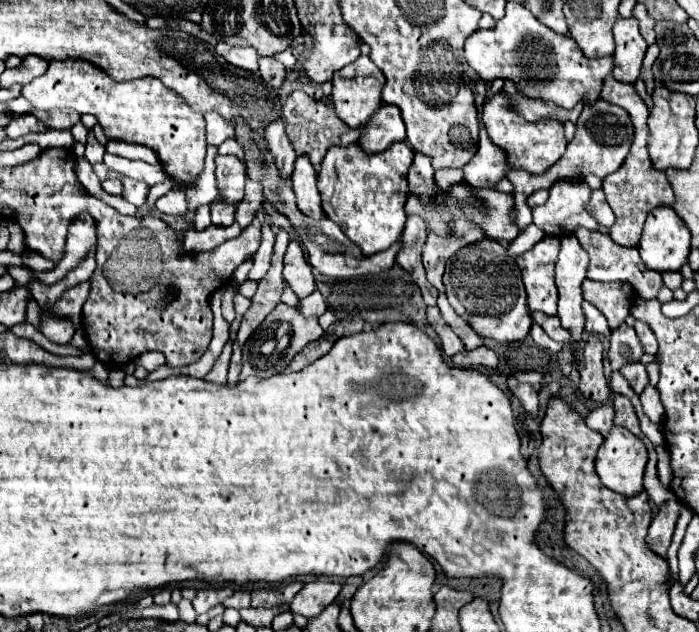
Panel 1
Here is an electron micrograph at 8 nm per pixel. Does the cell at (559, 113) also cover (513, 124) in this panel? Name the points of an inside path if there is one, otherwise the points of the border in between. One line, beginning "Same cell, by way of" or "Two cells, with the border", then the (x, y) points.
Two cells, with the border (513, 105), (518, 109), (518, 114), (521, 114), (522, 118), (525, 118), (527, 121), (537, 122), (541, 119), (551, 118), (558, 122), (564, 122)

